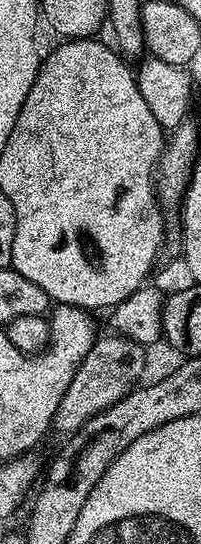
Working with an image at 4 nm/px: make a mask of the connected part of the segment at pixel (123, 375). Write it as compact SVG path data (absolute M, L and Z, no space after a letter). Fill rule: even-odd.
M115 333L107 334L101 334L90 353L82 357L74 373L74 381L70 381L70 389L66 389L66 397L62 397L62 405L58 405L58 413L52 419L53 428L57 432L65 431L65 436L71 437L92 417L110 409L110 405L122 401L122 397L129 395L143 380L140 378L143 377L144 366L148 363L147 357L144 356L145 344L123 339Z

